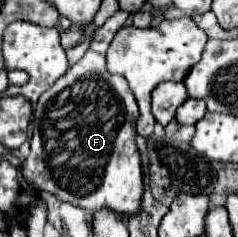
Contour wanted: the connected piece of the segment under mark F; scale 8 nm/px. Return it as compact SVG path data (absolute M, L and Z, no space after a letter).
M86 51L84 57L70 67L70 71L58 79L48 91L44 91L36 103L34 111L34 133L30 139L30 155L22 163L22 175L36 191L46 191L56 195L60 201L82 207L90 213L108 209L112 213L132 217L140 213L144 181L142 181L142 161L136 147L134 119L138 117L138 107L134 95L120 75L110 75L106 71L106 57L94 51Z

